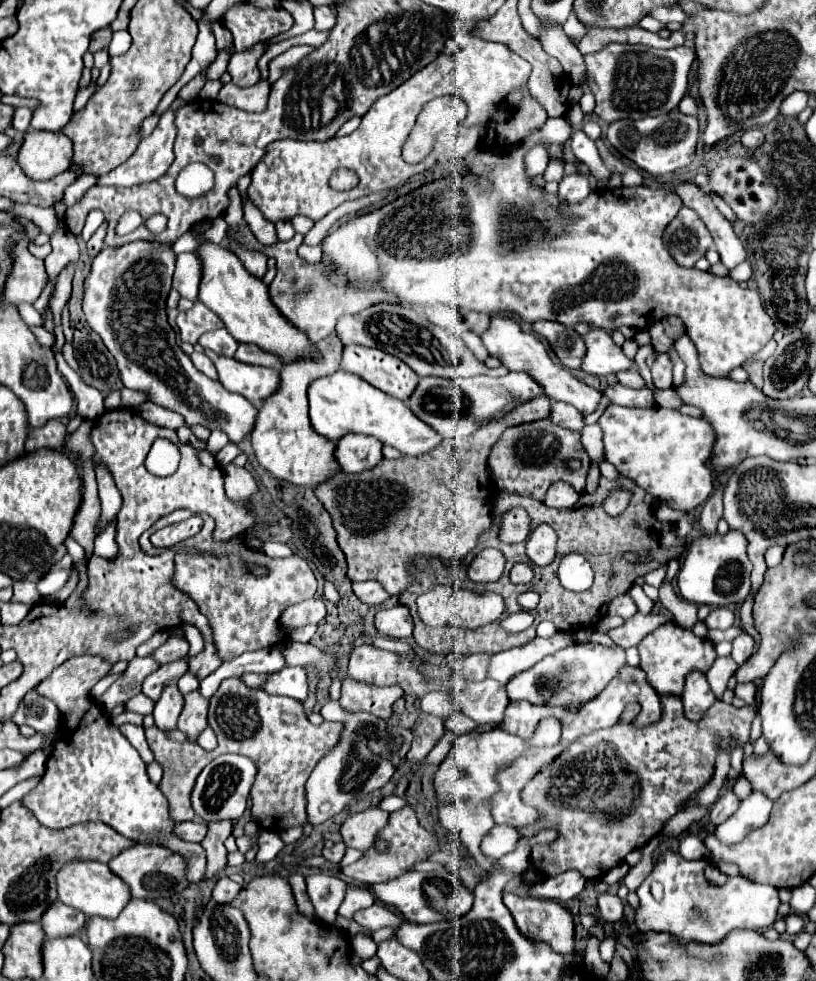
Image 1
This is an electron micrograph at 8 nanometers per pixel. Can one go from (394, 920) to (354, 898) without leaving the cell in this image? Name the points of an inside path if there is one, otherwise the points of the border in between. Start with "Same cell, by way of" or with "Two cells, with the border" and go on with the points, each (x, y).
Two cells, with the border (352, 919), (357, 910), (371, 907), (373, 906), (373, 904), (376, 904), (377, 902)

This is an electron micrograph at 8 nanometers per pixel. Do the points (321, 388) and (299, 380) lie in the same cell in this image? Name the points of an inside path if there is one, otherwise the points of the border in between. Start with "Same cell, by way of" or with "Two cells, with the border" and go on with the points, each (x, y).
Two cells, with the border (336, 443), (317, 434), (311, 428), (307, 390), (313, 380), (323, 376), (330, 376), (340, 369)

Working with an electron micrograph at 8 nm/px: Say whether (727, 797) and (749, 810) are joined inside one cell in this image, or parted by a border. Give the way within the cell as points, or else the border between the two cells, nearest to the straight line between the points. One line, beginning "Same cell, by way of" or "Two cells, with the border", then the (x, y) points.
Two cells, with the border (713, 827), (717, 827), (719, 824), (726, 822), (733, 814), (735, 814), (735, 812), (739, 809), (739, 806), (741, 805), (742, 801)

